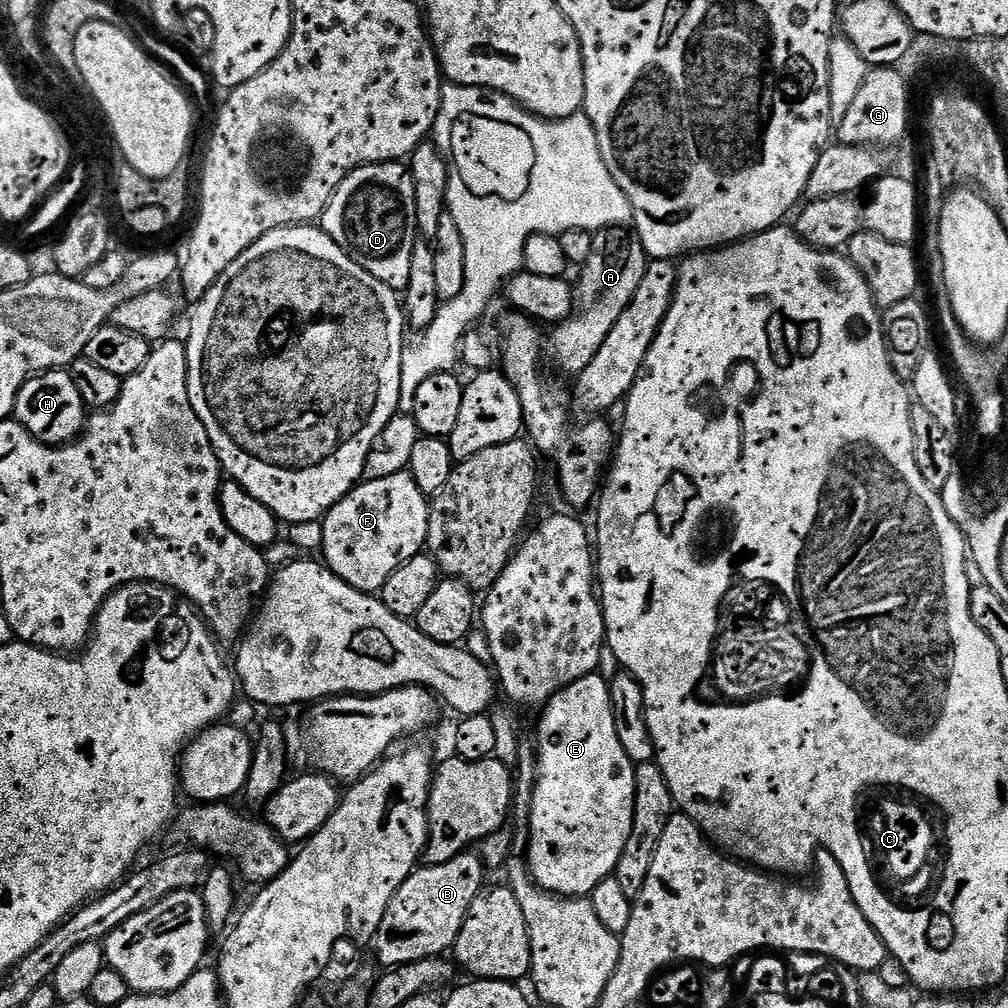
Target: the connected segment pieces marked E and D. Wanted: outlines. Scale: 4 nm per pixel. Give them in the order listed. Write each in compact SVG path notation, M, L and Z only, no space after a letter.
M600 674L583 676L578 678L570 686L566 686L558 694L554 694L543 705L539 713L540 725L536 728L534 743L536 746L536 785L532 791L532 809L526 821L528 833L528 847L526 849L526 863L528 873L536 881L536 885L553 896L565 898L588 898L598 886L598 882L609 879L615 873L618 866L618 858L622 858L622 850L626 850L626 838L630 838L630 830L634 822L634 794L636 793L636 765L622 750L622 742L618 742L618 730L614 730L614 710L610 702L609 681L603 680Z
M404 162L390 164L364 164L354 169L338 186L330 198L322 217L322 227L348 257L362 270L374 274L378 282L390 286L396 293L403 293L410 282L410 258L414 258L414 246L418 239L416 227L416 207L414 206L414 178L409 165Z

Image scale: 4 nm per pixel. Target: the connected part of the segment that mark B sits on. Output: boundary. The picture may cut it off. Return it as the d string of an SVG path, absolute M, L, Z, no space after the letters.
M476 852L455 856L446 863L422 866L412 872L395 892L372 940L382 967L422 961L451 951L474 898L485 887L484 875L484 862Z

